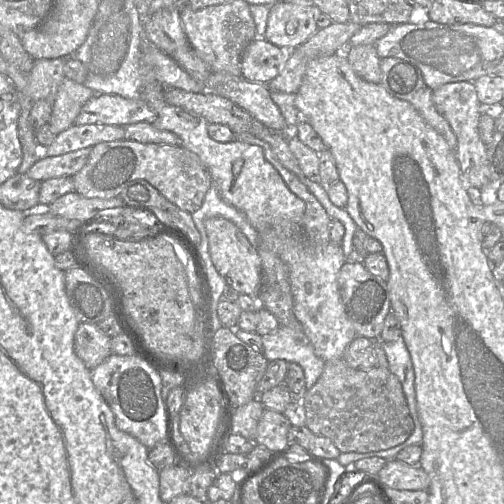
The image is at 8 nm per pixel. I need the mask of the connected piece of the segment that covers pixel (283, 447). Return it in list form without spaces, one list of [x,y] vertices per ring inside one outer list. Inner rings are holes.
[[[264,409],[257,426],[255,445],[262,445],[278,453],[288,452],[287,435],[292,424],[281,413]]]

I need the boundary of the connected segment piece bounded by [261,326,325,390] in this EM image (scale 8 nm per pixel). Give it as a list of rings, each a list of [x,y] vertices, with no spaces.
[[[279,326],[274,332],[261,336],[261,341],[262,353],[268,361],[285,360],[303,368],[307,390],[322,374],[325,361],[315,354],[311,343],[297,340],[292,329]]]

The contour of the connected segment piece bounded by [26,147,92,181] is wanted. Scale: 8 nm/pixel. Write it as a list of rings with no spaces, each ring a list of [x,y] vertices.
[[[87,147],[58,156],[40,157],[26,174],[36,181],[74,176],[88,162],[91,149],[92,147]]]

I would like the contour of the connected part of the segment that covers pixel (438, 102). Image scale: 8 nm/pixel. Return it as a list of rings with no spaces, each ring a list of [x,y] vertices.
[[[459,81],[444,84],[432,90],[432,100],[437,111],[447,120],[457,137],[455,157],[464,181],[481,190],[491,181],[491,178],[487,146],[481,140],[478,131],[479,118],[484,107],[478,99],[474,83]]]

